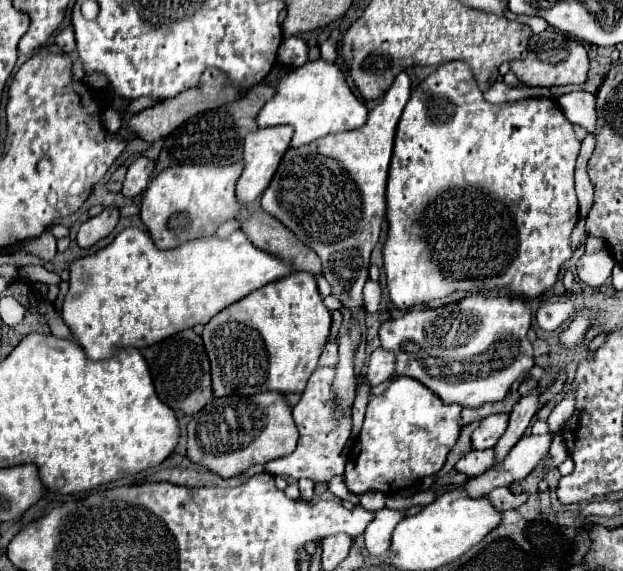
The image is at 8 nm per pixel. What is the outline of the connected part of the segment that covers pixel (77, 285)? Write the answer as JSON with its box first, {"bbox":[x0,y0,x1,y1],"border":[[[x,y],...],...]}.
{"bbox":[63,226,293,360],"border":[[[129,226],[119,232],[109,246],[69,264],[69,292],[63,302],[63,320],[85,350],[87,358],[105,360],[123,346],[147,348],[149,344],[161,342],[185,328],[207,324],[223,308],[291,272],[293,268],[289,264],[285,266],[279,258],[253,246],[243,232],[235,232],[227,240],[217,236],[199,238],[171,250],[159,250],[145,230]]]}

